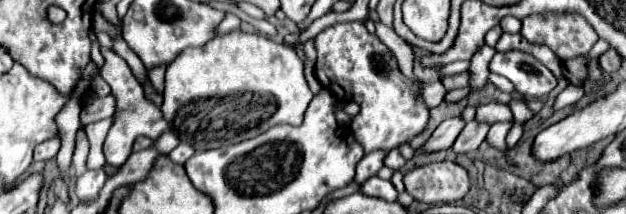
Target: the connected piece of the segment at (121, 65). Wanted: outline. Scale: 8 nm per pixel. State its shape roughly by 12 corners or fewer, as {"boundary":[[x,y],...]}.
{"boundary":[[103,49],[103,79],[115,99],[115,123],[103,153],[119,167],[139,135],[167,129],[125,59]]}

